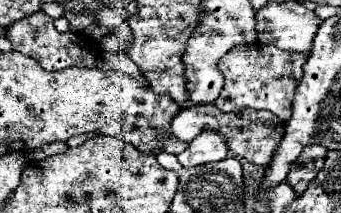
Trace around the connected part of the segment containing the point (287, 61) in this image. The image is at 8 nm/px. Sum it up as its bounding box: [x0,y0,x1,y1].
[215,45,307,121]

